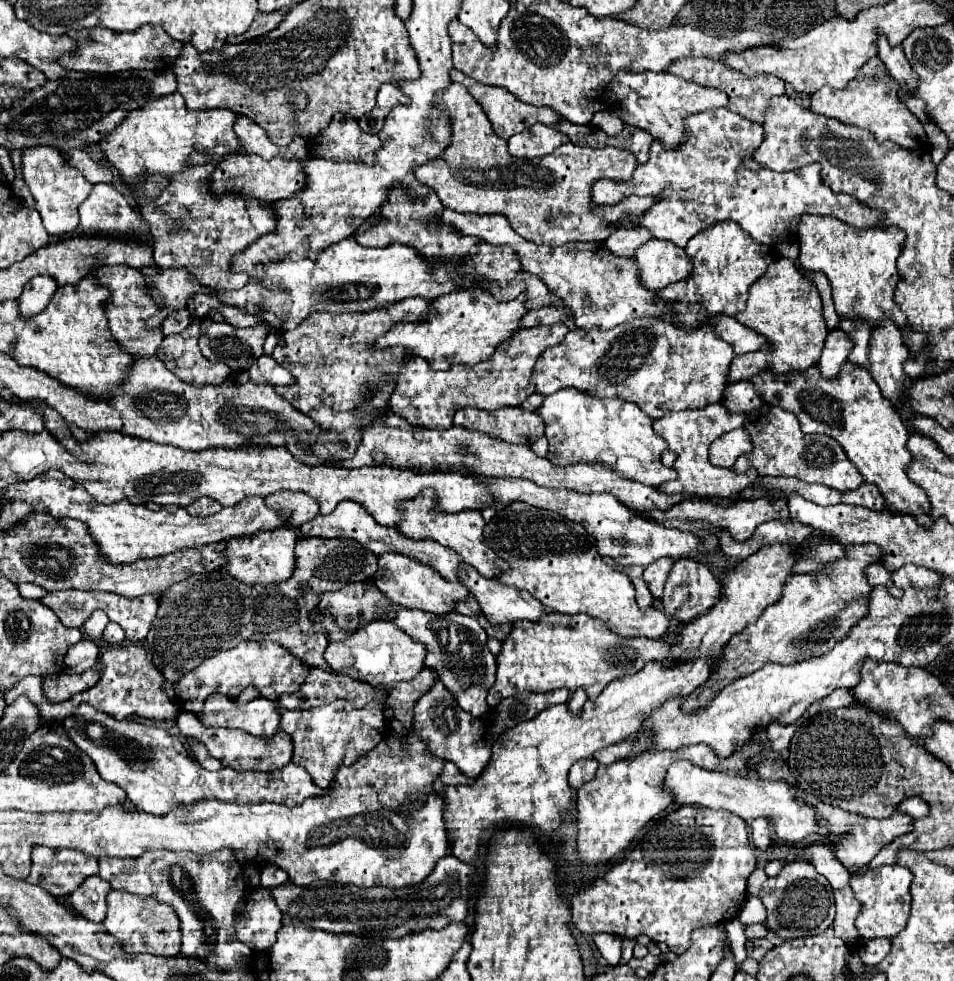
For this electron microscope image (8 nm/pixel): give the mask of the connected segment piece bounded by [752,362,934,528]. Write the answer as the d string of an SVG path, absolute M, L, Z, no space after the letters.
M846 362L840 374L828 380L820 376L818 366L812 366L806 372L792 372L786 376L762 372L760 376L752 378L752 384L760 398L770 406L780 404L780 408L792 412L806 434L828 434L836 438L846 450L850 462L862 472L864 480L878 486L888 510L910 514L920 526L932 528L934 520L928 514L932 504L926 492L908 480L906 474L912 462L912 456L906 448L910 436L908 428L894 404L882 396L870 372Z

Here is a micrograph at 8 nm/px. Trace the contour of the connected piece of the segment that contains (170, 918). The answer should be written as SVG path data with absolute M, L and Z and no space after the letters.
M112 890L106 898L108 912L104 918L104 928L110 936L120 940L124 952L128 954L156 954L156 956L176 956L180 952L180 922L176 912L158 902L152 896L136 896L120 890Z

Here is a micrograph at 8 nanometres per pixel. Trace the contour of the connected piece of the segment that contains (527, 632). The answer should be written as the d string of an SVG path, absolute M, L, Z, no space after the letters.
M552 612L548 616L544 616L544 620L540 620L538 624L532 624L528 620L512 624L512 632L510 636L502 642L502 652L498 656L498 672L496 672L496 684L490 688L488 692L488 706L496 706L500 700L510 698L514 694L520 694L524 690L528 692L550 692L556 688L568 688L570 692L584 688L590 700L596 700L600 696L600 692L614 680L614 678L622 678L628 674L636 674L638 670L642 670L648 662L660 662L662 666L676 666L684 660L698 660L700 652L688 652L684 658L674 660L672 658L672 644L664 642L664 640L646 640L646 638L622 638L616 632L612 632L606 622L602 620L592 620L586 614L558 614Z

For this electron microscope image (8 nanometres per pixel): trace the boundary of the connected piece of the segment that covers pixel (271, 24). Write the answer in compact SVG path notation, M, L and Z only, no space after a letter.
M272 12L272 14L258 14L256 20L252 22L252 26L240 34L240 36L228 36L228 42L244 42L244 40L252 40L256 36L268 34L270 30L274 30L284 18L284 12Z

